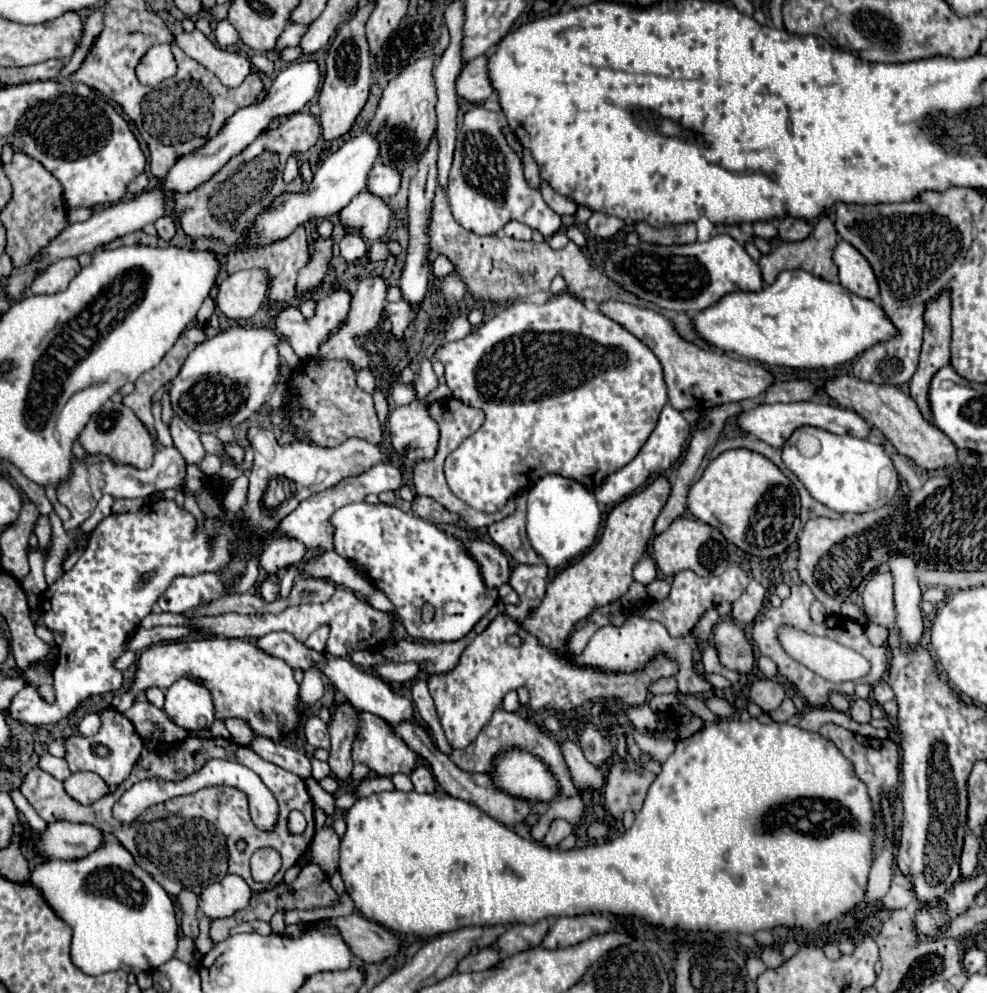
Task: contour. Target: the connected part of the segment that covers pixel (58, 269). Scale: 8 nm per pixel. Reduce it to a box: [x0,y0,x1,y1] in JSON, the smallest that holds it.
[30,257,80,295]

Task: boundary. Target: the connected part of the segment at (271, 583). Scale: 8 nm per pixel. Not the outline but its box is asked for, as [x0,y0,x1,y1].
[260,579,280,601]

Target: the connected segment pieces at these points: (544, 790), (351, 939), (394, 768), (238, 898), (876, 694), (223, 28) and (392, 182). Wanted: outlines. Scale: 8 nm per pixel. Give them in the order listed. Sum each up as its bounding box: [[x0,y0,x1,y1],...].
[[492,751,558,803],[322,913,400,963],[352,713,416,777],[198,875,252,919],[872,681,894,705],[216,19,238,49],[368,163,400,199]]

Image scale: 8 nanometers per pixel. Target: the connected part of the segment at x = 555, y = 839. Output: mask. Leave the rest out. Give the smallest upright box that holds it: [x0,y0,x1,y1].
[546,819,574,847]

